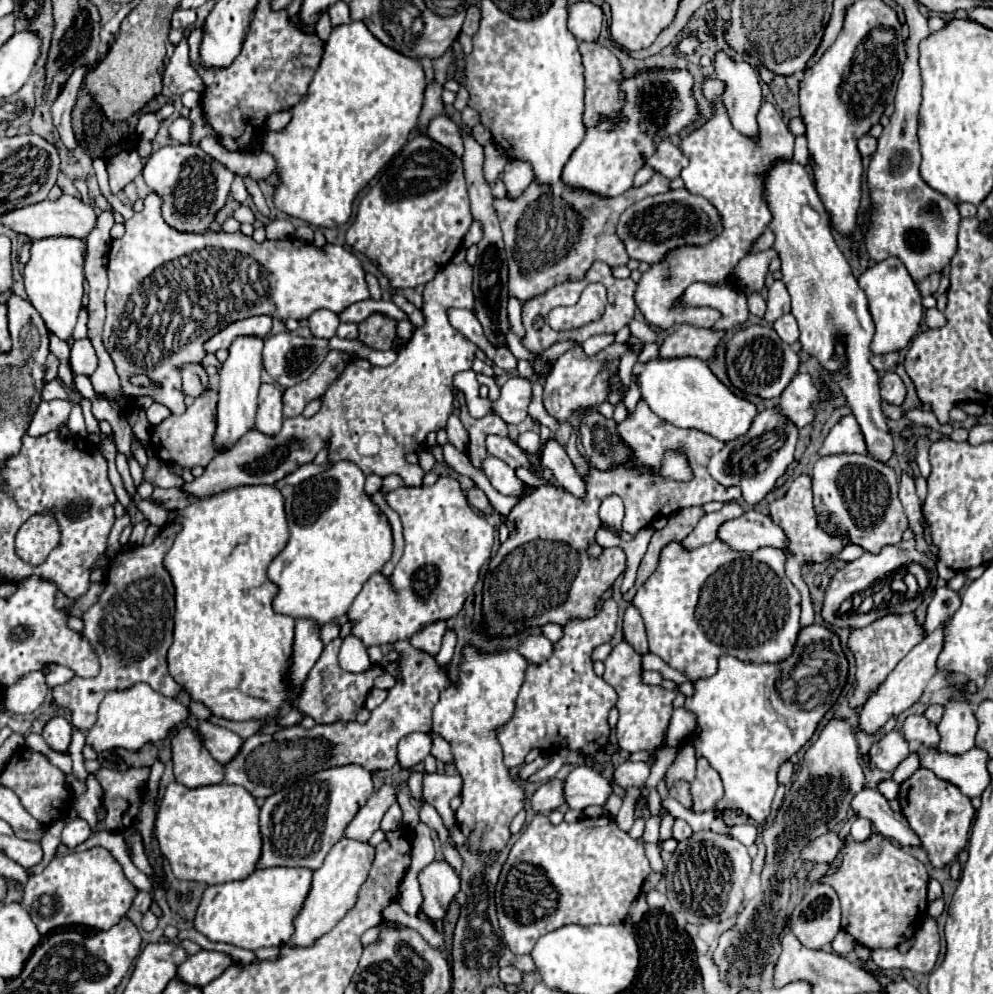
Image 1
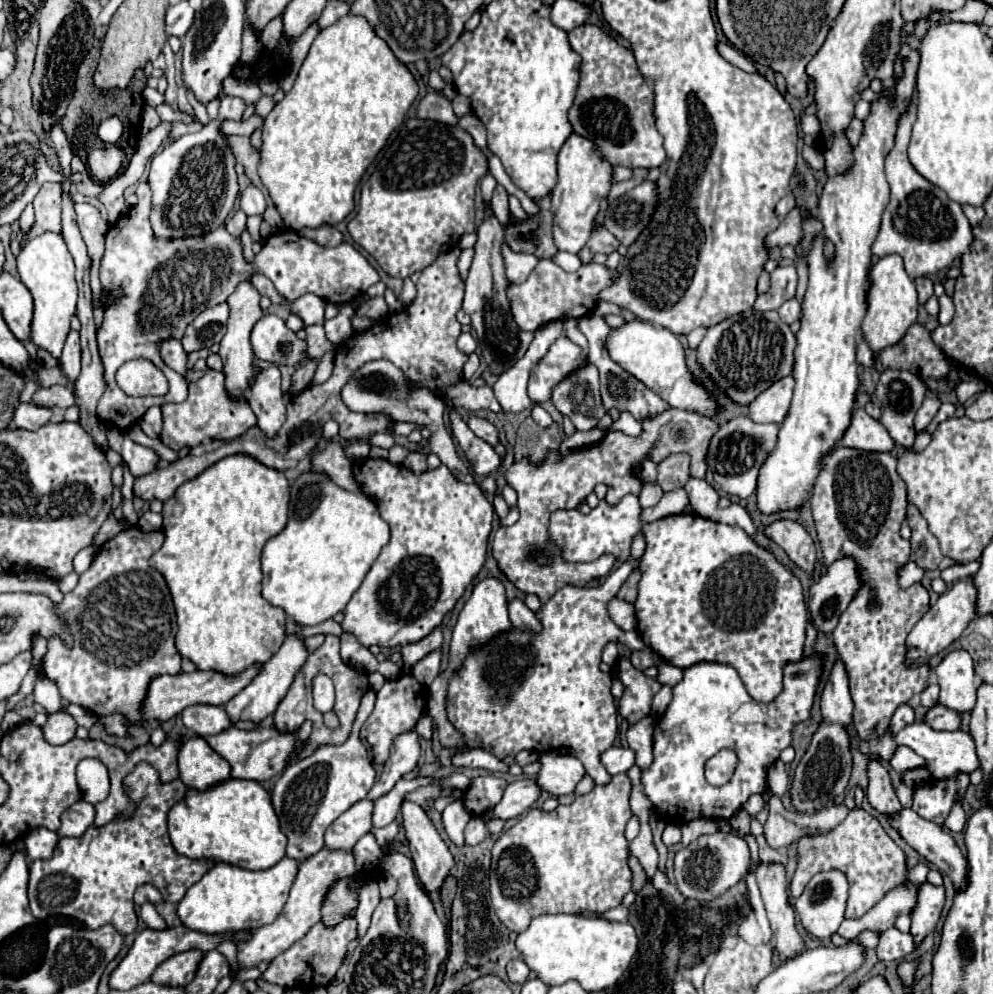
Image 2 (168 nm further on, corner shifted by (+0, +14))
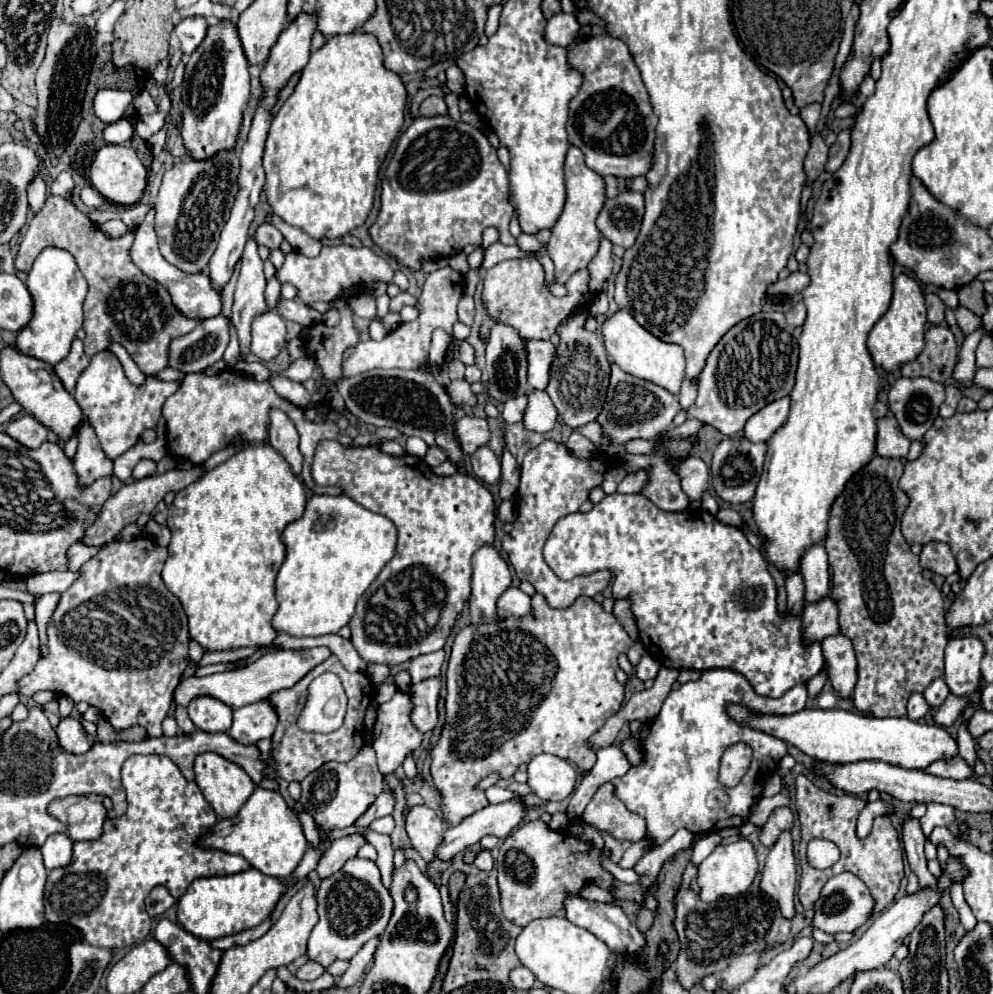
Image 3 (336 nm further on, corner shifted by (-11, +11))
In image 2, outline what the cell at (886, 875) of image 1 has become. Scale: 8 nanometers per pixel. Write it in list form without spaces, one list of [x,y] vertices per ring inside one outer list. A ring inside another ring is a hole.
[[[850,810],[846,820],[838,824],[832,832],[820,836],[804,836],[798,842],[798,868],[792,878],[790,890],[798,898],[808,884],[808,880],[826,870],[840,870],[848,878],[849,890],[845,918],[862,918],[872,910],[892,888],[908,880],[906,854],[902,848],[884,832],[880,822],[866,810]]]

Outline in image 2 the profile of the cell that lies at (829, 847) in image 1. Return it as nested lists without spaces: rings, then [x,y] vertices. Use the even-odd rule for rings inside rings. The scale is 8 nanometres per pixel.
[[[774,794],[768,800],[768,820],[764,824],[764,836],[768,846],[788,848],[802,836],[826,834],[834,830],[848,816],[848,812],[850,810],[842,804],[842,806],[828,806],[822,812],[814,814],[794,814],[792,810],[786,810],[780,798]]]

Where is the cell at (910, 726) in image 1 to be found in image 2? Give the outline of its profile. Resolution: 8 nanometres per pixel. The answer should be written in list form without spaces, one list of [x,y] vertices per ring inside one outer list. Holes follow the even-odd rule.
[[[936,704],[926,712],[924,722],[934,730],[958,730],[960,716],[954,710],[948,710],[948,708]]]

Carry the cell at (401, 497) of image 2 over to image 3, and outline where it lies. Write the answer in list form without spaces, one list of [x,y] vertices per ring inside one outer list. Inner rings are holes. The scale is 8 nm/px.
[[[319,441],[311,467],[317,485],[337,485],[347,497],[369,511],[389,517],[397,527],[395,557],[381,569],[377,579],[357,601],[355,615],[349,621],[351,643],[367,663],[401,665],[417,655],[443,649],[457,615],[471,595],[471,555],[495,539],[495,503],[491,493],[473,477],[455,473],[451,477],[435,475],[429,465],[413,455],[393,457],[377,445],[345,447],[339,441]]]

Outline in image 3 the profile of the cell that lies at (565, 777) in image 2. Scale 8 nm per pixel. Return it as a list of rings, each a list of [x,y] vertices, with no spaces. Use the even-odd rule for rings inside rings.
[[[549,753],[535,755],[527,765],[527,785],[543,801],[561,801],[575,789],[575,769]]]

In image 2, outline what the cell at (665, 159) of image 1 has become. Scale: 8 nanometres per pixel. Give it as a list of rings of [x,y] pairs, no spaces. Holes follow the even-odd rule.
[[[582,24],[570,34],[572,48],[582,56],[580,84],[570,110],[576,134],[594,140],[602,156],[614,166],[658,168],[666,162],[662,136],[656,130],[654,92],[640,74],[632,50],[620,46],[612,36],[594,24]]]

